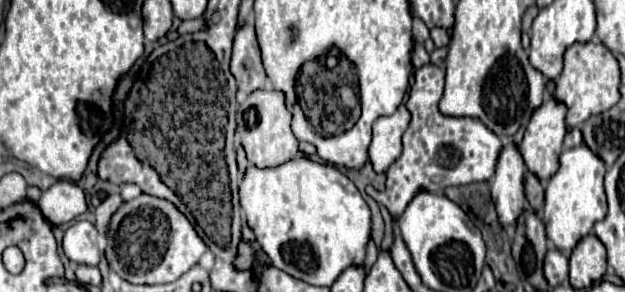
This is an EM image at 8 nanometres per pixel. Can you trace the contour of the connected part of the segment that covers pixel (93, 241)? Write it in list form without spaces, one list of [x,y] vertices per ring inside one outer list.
[[[80,220],[66,230],[62,248],[64,248],[64,254],[76,264],[86,264],[86,266],[100,264],[102,252],[100,252],[98,230],[88,220]]]

